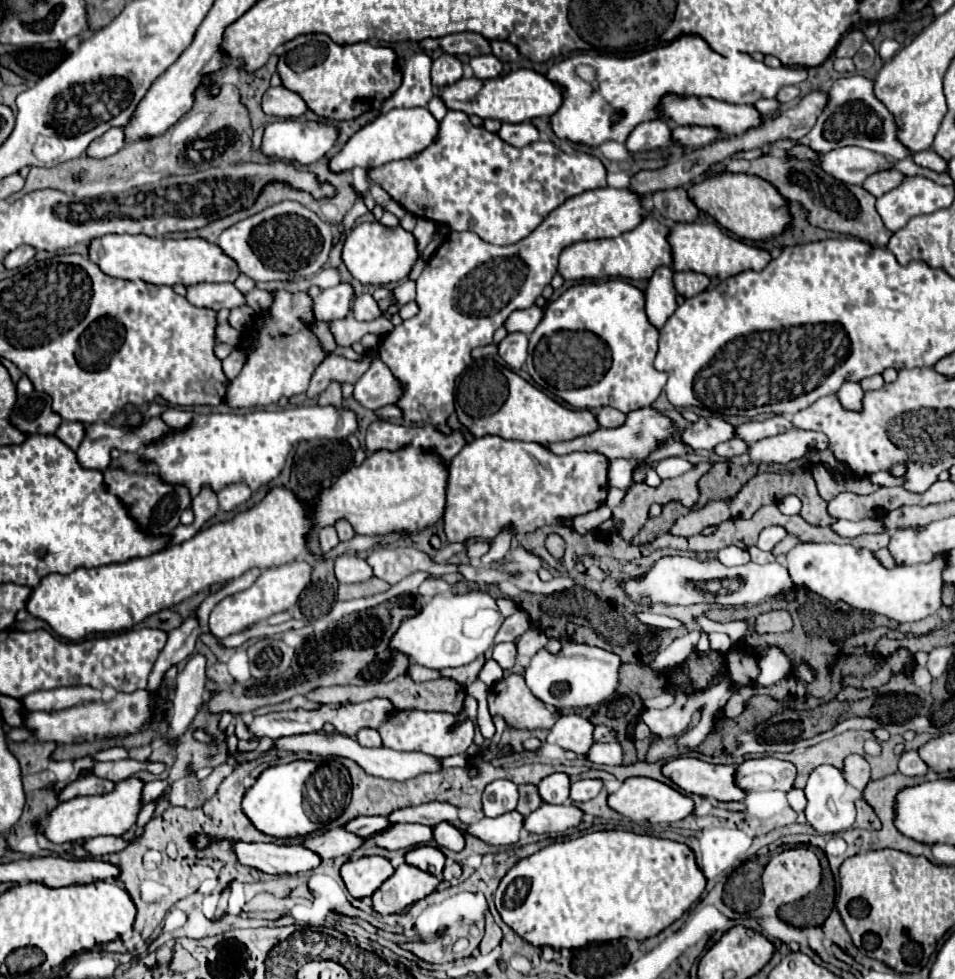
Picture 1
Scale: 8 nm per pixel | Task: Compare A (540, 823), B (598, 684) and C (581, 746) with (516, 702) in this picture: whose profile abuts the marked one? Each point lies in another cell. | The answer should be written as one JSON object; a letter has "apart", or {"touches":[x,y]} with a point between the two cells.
{"A":"apart","B":{"touches":[534,694]},"C":{"touches":[555,722]}}

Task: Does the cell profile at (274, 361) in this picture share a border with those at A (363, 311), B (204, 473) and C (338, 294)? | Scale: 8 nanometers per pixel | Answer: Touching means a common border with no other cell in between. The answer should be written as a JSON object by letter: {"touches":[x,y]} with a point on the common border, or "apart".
{"A":"apart","B":{"touches":[254,408]},"C":{"touches":[312,310]}}

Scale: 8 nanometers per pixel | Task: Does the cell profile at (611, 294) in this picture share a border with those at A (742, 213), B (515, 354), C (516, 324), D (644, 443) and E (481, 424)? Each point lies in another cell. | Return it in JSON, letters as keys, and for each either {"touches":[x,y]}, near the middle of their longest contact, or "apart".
{"A":"apart","B":{"touches":[527,344]},"C":{"touches":[538,323]},"D":{"touches":[638,408]},"E":{"touches":[583,408]}}

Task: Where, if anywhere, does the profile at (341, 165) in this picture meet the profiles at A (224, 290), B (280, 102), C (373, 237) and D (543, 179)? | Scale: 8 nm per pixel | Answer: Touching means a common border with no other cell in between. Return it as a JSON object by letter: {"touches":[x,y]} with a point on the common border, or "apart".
{"A":"apart","B":"apart","C":"apart","D":{"touches":[409,156]}}

